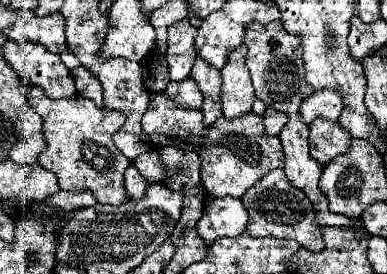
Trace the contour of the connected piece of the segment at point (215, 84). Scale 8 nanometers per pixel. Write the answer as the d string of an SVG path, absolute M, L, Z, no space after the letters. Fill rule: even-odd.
M196 57L196 63L192 67L192 79L198 83L202 95L204 95L204 105L202 105L202 113L204 113L204 125L212 127L220 117L220 71L210 67L208 63L204 63L200 57Z

